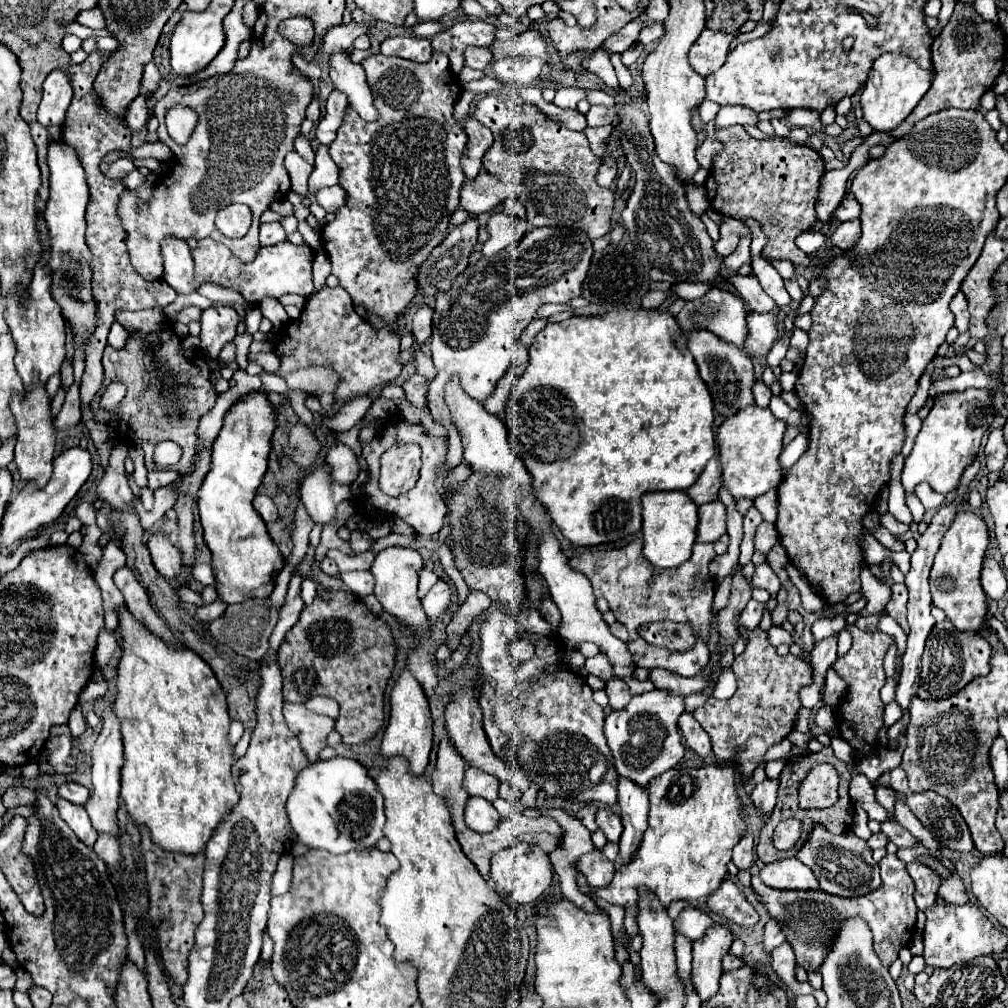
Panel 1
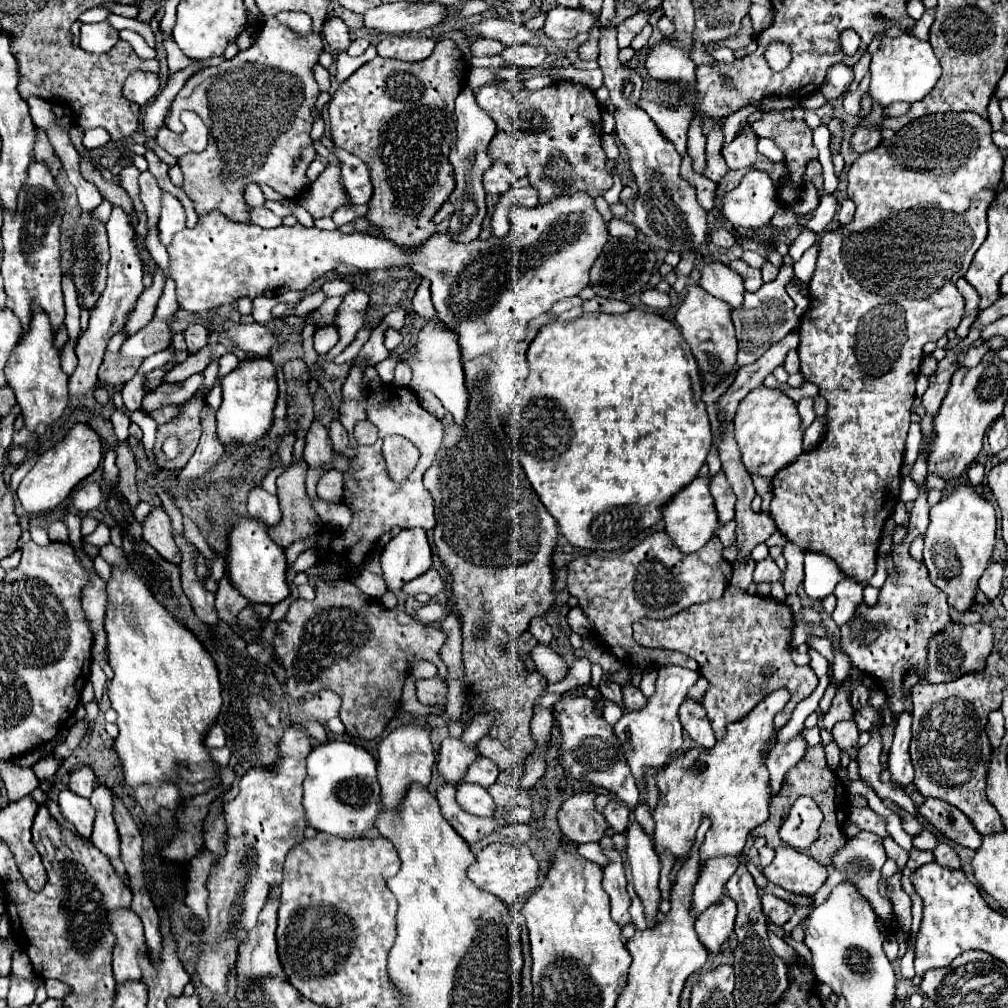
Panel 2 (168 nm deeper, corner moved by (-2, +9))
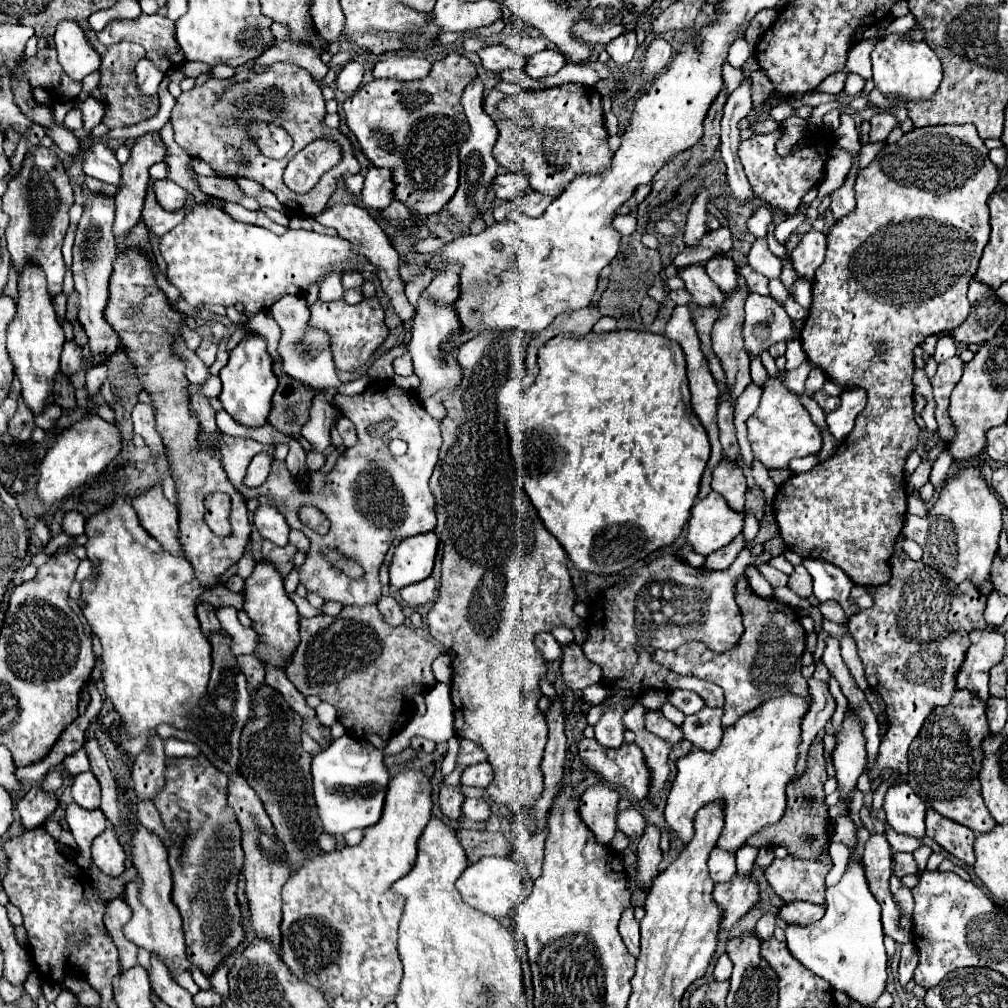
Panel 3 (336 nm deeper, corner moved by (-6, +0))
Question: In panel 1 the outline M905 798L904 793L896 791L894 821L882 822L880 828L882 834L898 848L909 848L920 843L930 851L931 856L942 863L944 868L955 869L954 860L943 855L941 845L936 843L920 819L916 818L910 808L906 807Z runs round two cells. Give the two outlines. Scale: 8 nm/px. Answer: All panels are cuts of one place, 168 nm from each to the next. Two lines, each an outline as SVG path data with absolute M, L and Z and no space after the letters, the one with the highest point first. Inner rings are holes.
M896 791L896 805L895 805L895 815L894 821L902 825L905 830L908 830L914 838L916 838L917 843L922 844L924 848L930 851L931 856L939 860L944 868L955 869L954 860L944 856L941 851L941 845L936 843L934 837L930 835L929 830L926 829L920 822L920 819L914 816L910 808L906 807L905 803L906 795L901 792Z
M896 821L882 822L880 830L886 836L886 839L894 843L898 848L909 848L917 843L916 838Z

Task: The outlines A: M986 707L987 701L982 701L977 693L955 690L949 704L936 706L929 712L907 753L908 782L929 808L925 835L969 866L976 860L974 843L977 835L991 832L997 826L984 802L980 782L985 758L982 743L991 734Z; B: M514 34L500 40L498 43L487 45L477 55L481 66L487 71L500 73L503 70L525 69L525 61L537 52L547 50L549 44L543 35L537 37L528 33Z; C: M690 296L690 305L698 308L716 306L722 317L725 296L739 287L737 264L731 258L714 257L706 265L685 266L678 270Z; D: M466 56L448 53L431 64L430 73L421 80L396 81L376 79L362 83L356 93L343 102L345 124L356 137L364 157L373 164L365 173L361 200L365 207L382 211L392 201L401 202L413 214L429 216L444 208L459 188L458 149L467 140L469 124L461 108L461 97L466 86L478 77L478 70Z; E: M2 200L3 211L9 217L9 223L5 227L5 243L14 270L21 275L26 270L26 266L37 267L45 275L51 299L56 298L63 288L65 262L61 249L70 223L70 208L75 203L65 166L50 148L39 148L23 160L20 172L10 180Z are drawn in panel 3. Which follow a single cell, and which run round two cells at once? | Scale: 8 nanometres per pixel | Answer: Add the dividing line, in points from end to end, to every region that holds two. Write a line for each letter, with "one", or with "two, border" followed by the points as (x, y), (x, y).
A: two, border (929, 809), (931, 808), (957, 823), (969, 827), (977, 834)
B: two, border (500, 43), (518, 51), (526, 58)
C: two, border (705, 266), (704, 270), (711, 281), (725, 295)
D: two, border (375, 167), (385, 167), (390, 172), (393, 200)
E: one

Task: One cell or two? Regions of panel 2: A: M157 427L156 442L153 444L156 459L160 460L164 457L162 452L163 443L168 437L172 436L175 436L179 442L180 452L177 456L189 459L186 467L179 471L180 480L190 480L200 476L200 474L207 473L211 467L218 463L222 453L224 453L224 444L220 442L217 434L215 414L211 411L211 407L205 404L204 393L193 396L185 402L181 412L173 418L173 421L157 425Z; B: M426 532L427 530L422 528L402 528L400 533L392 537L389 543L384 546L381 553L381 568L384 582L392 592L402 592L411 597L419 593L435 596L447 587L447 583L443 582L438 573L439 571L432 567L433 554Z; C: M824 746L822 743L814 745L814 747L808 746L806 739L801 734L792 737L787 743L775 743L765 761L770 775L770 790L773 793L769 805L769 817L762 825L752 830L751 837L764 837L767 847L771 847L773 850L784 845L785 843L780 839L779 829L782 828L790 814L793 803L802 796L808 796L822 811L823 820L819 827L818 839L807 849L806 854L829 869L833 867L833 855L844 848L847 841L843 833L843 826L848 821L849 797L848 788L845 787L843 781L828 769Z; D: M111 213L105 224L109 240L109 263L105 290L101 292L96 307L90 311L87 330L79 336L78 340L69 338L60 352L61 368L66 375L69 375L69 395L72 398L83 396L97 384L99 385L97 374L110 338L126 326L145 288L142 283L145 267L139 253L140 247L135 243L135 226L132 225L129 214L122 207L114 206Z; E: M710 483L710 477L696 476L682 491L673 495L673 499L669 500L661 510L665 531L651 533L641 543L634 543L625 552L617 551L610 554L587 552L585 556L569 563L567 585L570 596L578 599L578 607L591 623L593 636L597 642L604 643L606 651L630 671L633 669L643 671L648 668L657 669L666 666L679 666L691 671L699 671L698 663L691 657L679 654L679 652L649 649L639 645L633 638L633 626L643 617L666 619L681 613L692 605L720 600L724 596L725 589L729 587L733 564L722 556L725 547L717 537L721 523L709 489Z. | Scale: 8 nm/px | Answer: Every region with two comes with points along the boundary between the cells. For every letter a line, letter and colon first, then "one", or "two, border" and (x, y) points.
A: two, border (204, 403), (198, 413), (201, 432), (189, 459)
B: two, border (431, 566), (406, 582), (401, 587), (401, 591)
C: two, border (808, 746), (800, 760), (785, 774), (779, 789), (773, 794)
D: two, border (77, 340), (74, 351), (76, 366), (70, 376)
E: two, border (665, 531), (671, 541), (685, 553), (696, 551), (710, 538), (714, 535), (716, 536)

